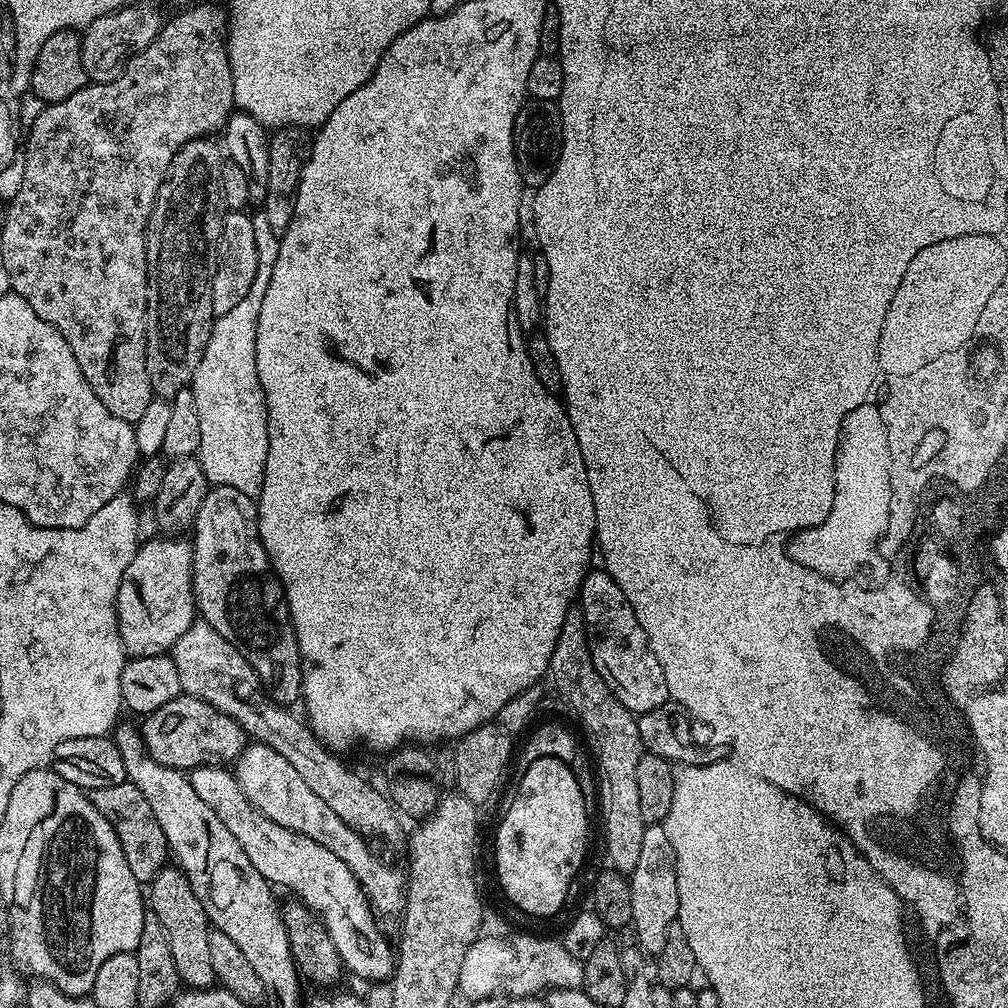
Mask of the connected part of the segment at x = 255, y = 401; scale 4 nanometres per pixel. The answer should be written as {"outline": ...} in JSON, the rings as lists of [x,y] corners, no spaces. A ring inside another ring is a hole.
{"outline":[[[262,210],[253,211],[251,217],[254,246],[258,252],[254,282],[250,282],[250,290],[246,290],[238,306],[213,319],[212,333],[206,342],[202,362],[198,362],[198,370],[194,370],[192,375],[190,389],[201,431],[198,459],[209,485],[234,486],[234,490],[242,490],[242,494],[256,498],[264,485],[268,453],[268,407],[258,382],[256,335],[262,298],[266,294],[266,286],[270,286],[274,262],[278,262],[280,237],[274,234]]]}

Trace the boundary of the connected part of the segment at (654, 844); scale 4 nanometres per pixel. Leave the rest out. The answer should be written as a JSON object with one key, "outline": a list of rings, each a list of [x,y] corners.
{"outline":[[[649,823],[644,829],[642,854],[638,866],[630,873],[631,927],[636,928],[635,943],[645,954],[657,954],[666,943],[667,931],[678,920],[678,878],[674,846],[666,834],[663,823]]]}

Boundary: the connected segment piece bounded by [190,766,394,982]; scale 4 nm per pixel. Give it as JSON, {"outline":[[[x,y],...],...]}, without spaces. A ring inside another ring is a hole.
{"outline":[[[227,767],[194,768],[191,769],[190,779],[194,791],[202,797],[202,802],[206,802],[206,806],[210,806],[210,810],[214,810],[214,814],[218,814],[218,818],[222,818],[222,822],[226,822],[226,830],[230,830],[230,834],[234,834],[234,838],[238,838],[238,846],[242,846],[242,850],[246,850],[246,858],[250,858],[254,870],[258,870],[258,874],[262,874],[262,878],[266,878],[269,884],[273,886],[281,884],[282,887],[289,888],[292,891],[291,895],[301,904],[306,905],[324,923],[330,934],[330,939],[334,941],[334,947],[338,949],[345,969],[352,976],[375,982],[375,980],[384,979],[387,981],[393,975],[393,945],[391,948],[384,941],[384,936],[380,933],[379,926],[376,925],[377,917],[364,893],[360,890],[358,878],[352,873],[350,866],[346,866],[346,862],[342,862],[342,858],[338,858],[336,854],[330,854],[330,850],[326,850],[324,846],[318,846],[318,842],[314,842],[312,838],[306,838],[286,826],[278,826],[278,822],[266,818],[266,814],[257,810],[246,798],[246,794],[242,794],[242,786],[238,786],[235,775]]]}

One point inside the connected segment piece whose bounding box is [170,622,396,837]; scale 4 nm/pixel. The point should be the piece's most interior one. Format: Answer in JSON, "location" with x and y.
{"location":[209,669]}

